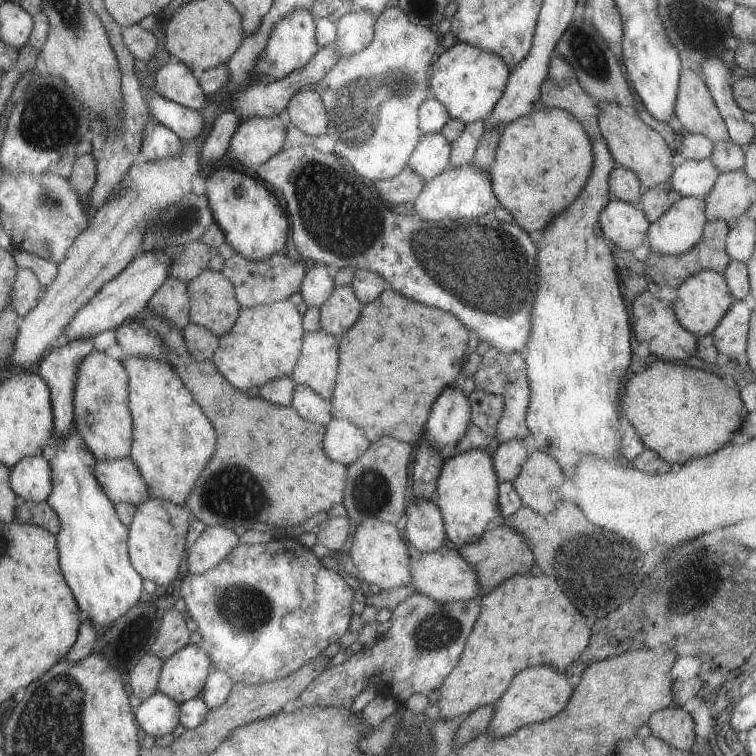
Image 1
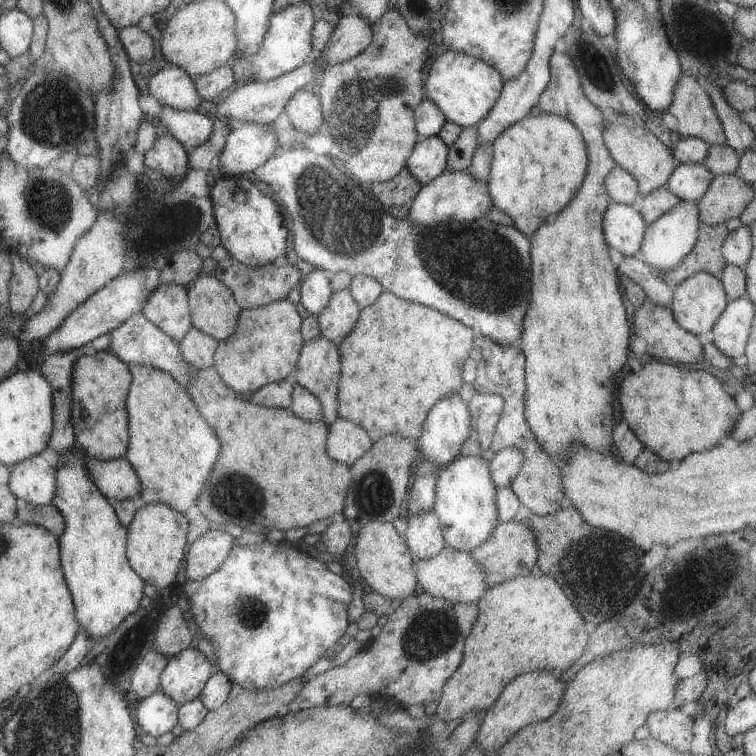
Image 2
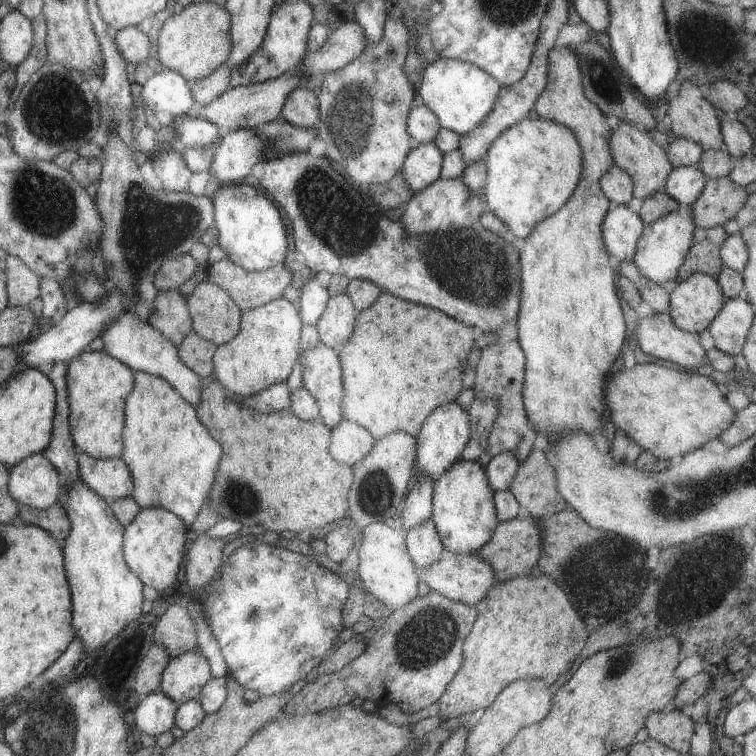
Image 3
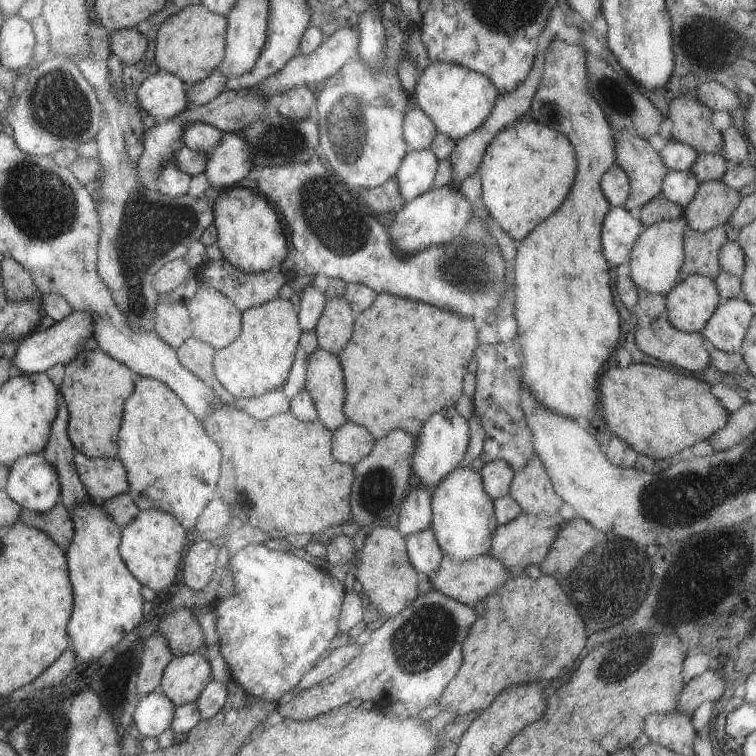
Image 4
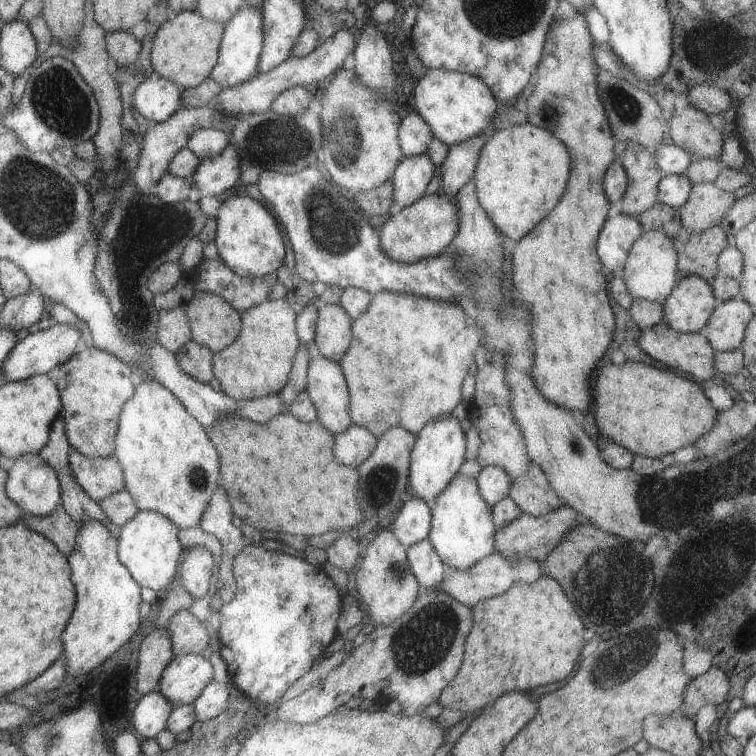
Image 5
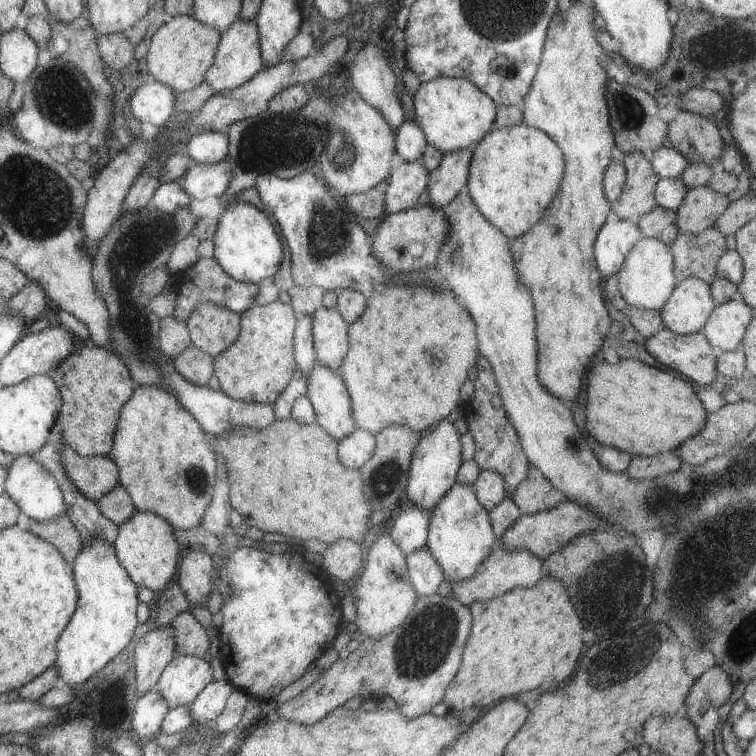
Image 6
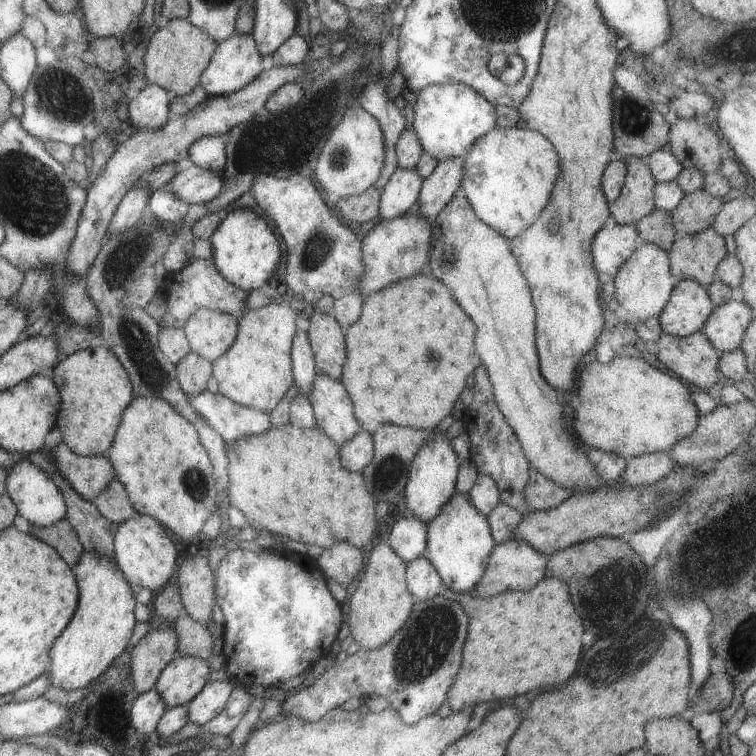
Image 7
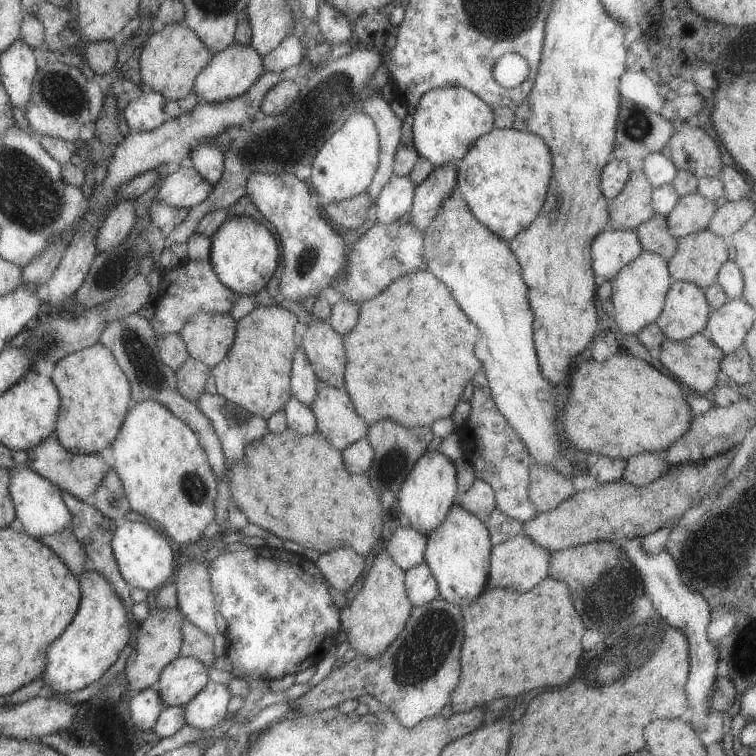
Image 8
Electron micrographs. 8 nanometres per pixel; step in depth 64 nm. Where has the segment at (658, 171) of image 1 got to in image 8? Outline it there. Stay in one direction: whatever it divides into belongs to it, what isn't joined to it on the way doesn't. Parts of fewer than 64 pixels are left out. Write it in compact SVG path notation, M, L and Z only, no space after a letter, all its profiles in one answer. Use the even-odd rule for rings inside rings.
M631 172L631 178L623 186L623 190L607 202L609 212L609 228L613 230L635 230L643 222L655 216L651 208L651 184L645 180L643 172Z

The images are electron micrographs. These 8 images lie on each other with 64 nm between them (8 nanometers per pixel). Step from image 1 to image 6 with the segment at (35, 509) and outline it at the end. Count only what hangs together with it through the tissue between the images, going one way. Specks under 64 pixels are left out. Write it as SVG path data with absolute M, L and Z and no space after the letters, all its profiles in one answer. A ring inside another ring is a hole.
M61 514L59 518L51 520L51 522L23 522L25 530L43 538L45 542L49 542L69 564L75 560L75 556L81 552L83 548L83 540L79 536L79 532L75 530L75 526L71 524L71 520Z

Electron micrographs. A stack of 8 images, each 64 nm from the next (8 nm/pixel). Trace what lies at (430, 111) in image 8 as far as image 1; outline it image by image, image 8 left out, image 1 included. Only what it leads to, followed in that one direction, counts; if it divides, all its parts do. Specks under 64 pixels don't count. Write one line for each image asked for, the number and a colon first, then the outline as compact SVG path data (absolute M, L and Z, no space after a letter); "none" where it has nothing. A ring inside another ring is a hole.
1: M453 44L447 52L439 52L437 60L431 64L431 70L429 70L429 90L433 92L433 98L441 102L447 114L451 116L451 120L443 124L439 134L449 144L453 144L461 136L467 124L485 120L495 108L497 100L501 98L503 88L507 86L509 74L511 70L501 62L501 58L493 54L485 54L471 46Z
2: M441 52L435 54L427 68L425 68L425 80L423 80L423 100L433 102L437 110L443 114L445 124L439 130L437 138L449 148L459 140L459 134L471 126L477 126L493 108L495 100L499 98L499 92L503 88L505 80L493 66L487 62L481 62L477 58L469 58L463 54L453 54L453 52Z
3: M435 58L429 66L423 66L421 78L415 84L415 94L417 102L421 102L425 110L431 110L437 118L437 124L441 126L435 140L431 142L441 152L441 156L455 150L459 146L459 136L475 130L475 126L487 118L495 100L499 98L499 90L501 86L497 80L467 62Z
4: M435 62L421 72L419 80L415 80L415 90L411 92L411 96L417 104L417 110L421 110L421 114L427 114L437 130L437 136L431 140L431 146L427 150L431 150L441 162L447 160L447 156L453 152L457 140L483 126L495 106L499 92L483 74L465 70L463 66L447 66Z
5: M445 70L427 72L419 82L415 82L409 106L409 110L421 116L421 120L425 122L425 126L433 136L425 154L435 168L441 166L451 146L459 146L469 138L477 138L479 134L485 132L489 134L497 108L499 108L497 100L489 92L489 88L483 82L479 82L479 78Z
6: M429 78L427 84L421 84L413 94L413 122L419 126L427 142L427 148L419 158L423 170L431 174L439 166L445 154L453 154L457 150L467 150L469 146L475 146L485 134L493 130L495 114L497 114L497 104L469 80Z
7: M439 84L427 86L417 94L417 102L413 108L413 134L423 150L415 164L415 172L425 180L439 162L447 162L449 158L463 158L475 140L483 138L483 134L495 128L495 106L491 106L485 98L481 98L475 90L465 84Z

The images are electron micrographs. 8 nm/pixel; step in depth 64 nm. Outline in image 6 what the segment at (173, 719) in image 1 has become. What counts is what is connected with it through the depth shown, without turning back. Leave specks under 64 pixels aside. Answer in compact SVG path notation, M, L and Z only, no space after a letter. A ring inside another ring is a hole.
M149 690L137 698L133 712L129 716L129 720L131 720L129 724L131 724L133 732L139 736L139 742L145 742L155 732L159 732L159 726L169 710L171 708L167 706L167 702L161 698L161 694L157 690Z

